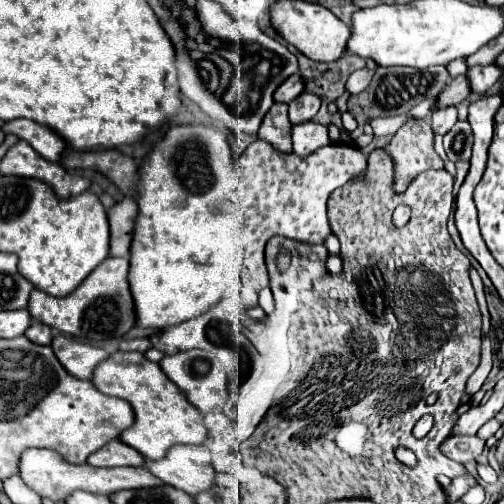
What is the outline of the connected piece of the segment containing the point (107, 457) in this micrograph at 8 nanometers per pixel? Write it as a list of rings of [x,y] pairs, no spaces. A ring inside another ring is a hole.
[[[112,440],[106,446],[102,446],[100,450],[96,450],[94,454],[88,456],[88,464],[92,466],[100,466],[100,468],[114,468],[114,466],[144,466],[144,456],[126,446],[120,440]]]

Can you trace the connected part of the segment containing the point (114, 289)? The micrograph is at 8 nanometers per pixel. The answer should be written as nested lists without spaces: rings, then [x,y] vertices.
[[[110,256],[102,264],[98,264],[98,268],[80,284],[80,288],[66,298],[54,298],[34,288],[28,312],[42,324],[78,338],[106,340],[124,336],[134,326],[134,302],[128,290],[128,268],[130,262],[126,258]]]

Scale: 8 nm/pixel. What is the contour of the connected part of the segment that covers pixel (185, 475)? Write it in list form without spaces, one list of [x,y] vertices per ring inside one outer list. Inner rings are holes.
[[[176,444],[168,450],[168,454],[162,460],[146,462],[148,470],[160,478],[162,482],[180,488],[188,492],[190,496],[196,496],[204,490],[212,490],[216,470],[228,472],[228,464],[224,458],[216,458],[214,466],[210,464],[210,450],[206,446],[184,446]]]

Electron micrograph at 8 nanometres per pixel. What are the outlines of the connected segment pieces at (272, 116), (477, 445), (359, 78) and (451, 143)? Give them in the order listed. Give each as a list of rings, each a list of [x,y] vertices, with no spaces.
[[[274,102],[270,112],[264,116],[258,136],[262,140],[268,140],[274,148],[280,152],[292,152],[292,140],[290,140],[290,118],[288,118],[288,104]]]
[[[448,436],[440,448],[444,456],[450,456],[450,460],[460,464],[476,460],[482,454],[482,450],[484,442],[478,436]]]
[[[363,68],[353,72],[347,80],[346,90],[350,95],[356,95],[364,91],[369,86],[375,71]]]
[[[458,120],[450,128],[450,132],[444,136],[444,150],[452,162],[470,160],[472,144],[474,144],[474,134],[472,134],[468,120],[464,120],[464,122]]]

